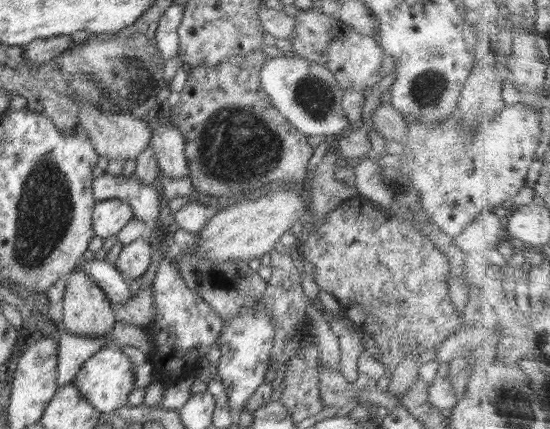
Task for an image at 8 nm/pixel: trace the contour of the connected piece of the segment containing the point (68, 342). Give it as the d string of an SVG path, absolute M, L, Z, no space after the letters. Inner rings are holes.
M61 325L57 329L55 339L58 343L57 383L58 387L68 384L78 374L79 368L98 349L110 341L111 334L107 337L83 337L70 334Z

